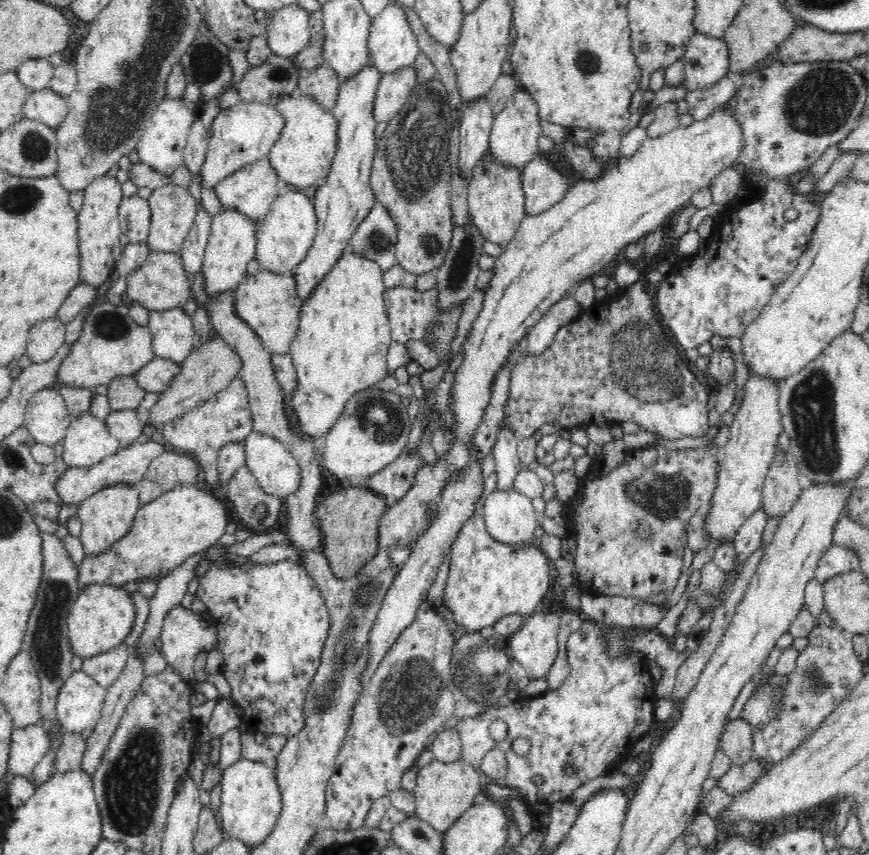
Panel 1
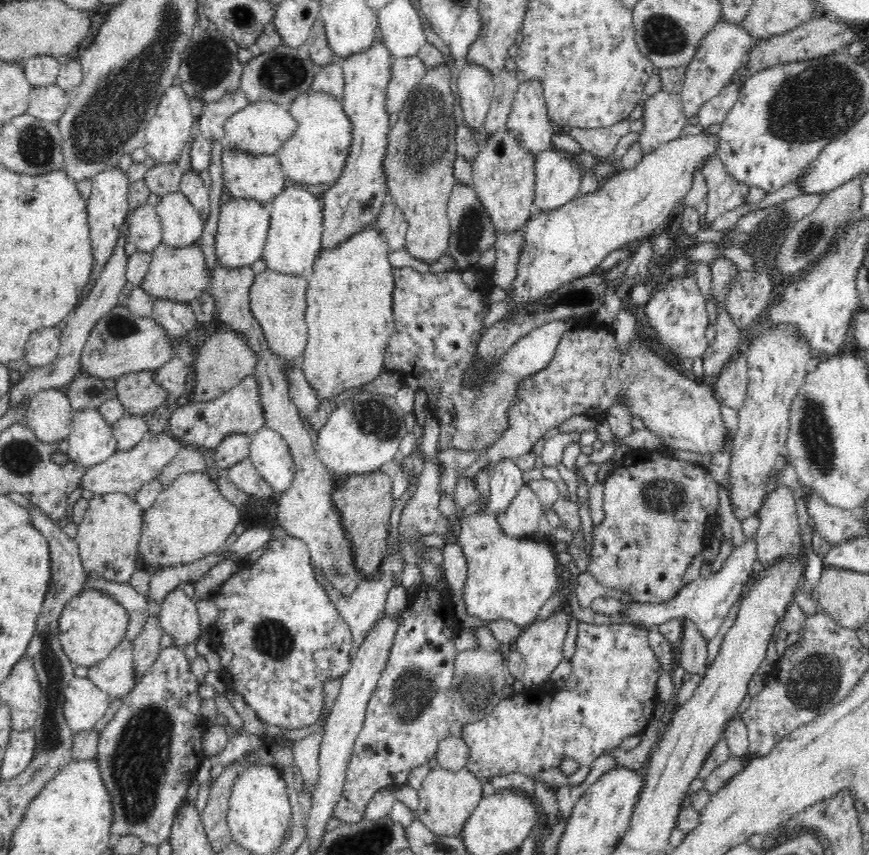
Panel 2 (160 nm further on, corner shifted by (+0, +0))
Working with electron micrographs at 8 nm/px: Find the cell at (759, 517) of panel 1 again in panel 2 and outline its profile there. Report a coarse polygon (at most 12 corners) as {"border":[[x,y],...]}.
{"border":[[757,543],[736,546],[718,572],[687,580],[658,604],[626,603],[647,627],[691,620],[705,641],[718,634],[753,579]]}

